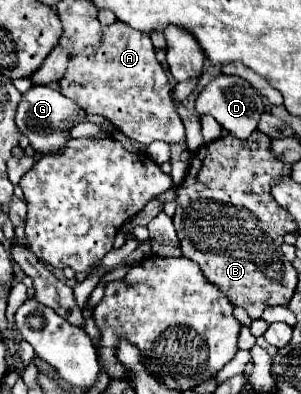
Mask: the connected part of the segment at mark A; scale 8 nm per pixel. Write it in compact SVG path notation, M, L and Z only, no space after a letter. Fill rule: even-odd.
M115 22L113 26L103 28L103 42L97 52L85 50L83 54L73 56L59 84L61 94L77 102L87 114L105 116L117 130L135 142L187 142L185 126L171 102L167 74L155 56L151 38L123 22Z

